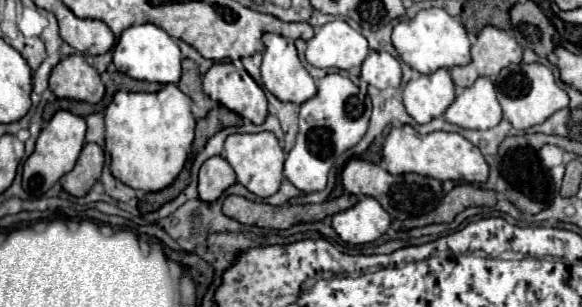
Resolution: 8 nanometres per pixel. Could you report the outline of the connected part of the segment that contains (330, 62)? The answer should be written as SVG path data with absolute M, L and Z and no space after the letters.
M334 20L328 22L324 26L320 26L314 34L312 40L308 40L308 48L306 48L306 60L316 66L316 68L340 68L340 70L350 70L350 68L358 68L362 66L364 58L368 56L370 48L368 48L368 40L356 32L354 28L350 28L344 20Z

